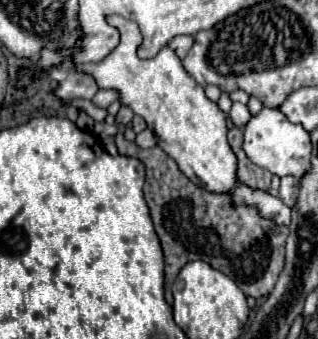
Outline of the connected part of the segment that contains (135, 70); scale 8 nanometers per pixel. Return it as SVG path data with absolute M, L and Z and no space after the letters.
M109 16L107 22L121 32L119 46L111 56L103 58L97 64L75 66L71 60L65 60L59 70L69 72L79 68L81 72L91 74L99 88L113 88L121 94L121 104L129 106L135 114L143 116L149 130L157 136L157 144L165 150L179 166L179 170L203 190L215 194L229 194L233 206L253 206L263 218L269 218L277 224L289 226L291 210L275 196L263 190L253 190L237 182L237 158L227 142L227 114L219 110L217 102L211 102L203 88L185 72L177 54L165 46L155 58L141 60L137 48L141 44L141 32L135 22L127 22L121 16Z

